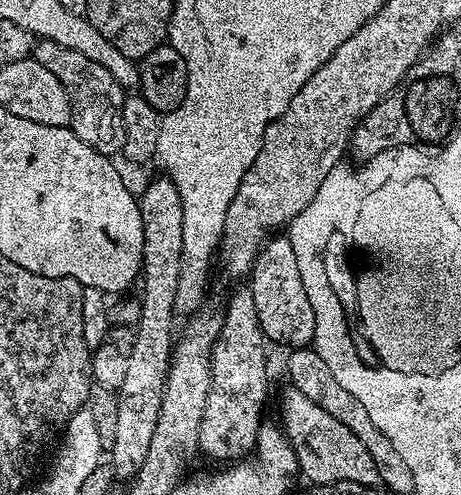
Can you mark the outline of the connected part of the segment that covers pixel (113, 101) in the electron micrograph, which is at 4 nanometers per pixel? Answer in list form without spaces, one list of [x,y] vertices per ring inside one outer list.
[[[38,39],[34,43],[31,56],[43,66],[47,66],[47,70],[51,70],[51,74],[55,74],[55,78],[59,78],[59,82],[63,82],[63,90],[67,90],[67,98],[71,106],[73,115],[71,127],[75,135],[83,142],[87,142],[87,146],[91,146],[99,154],[110,158],[120,154],[125,137],[123,106],[127,95],[126,89],[121,88],[119,82],[115,82],[115,78],[111,78],[111,74],[107,74],[107,70],[103,70],[103,66],[99,66],[99,62],[91,62],[91,58],[87,58],[75,50],[67,50],[67,46],[59,46],[53,40]]]

